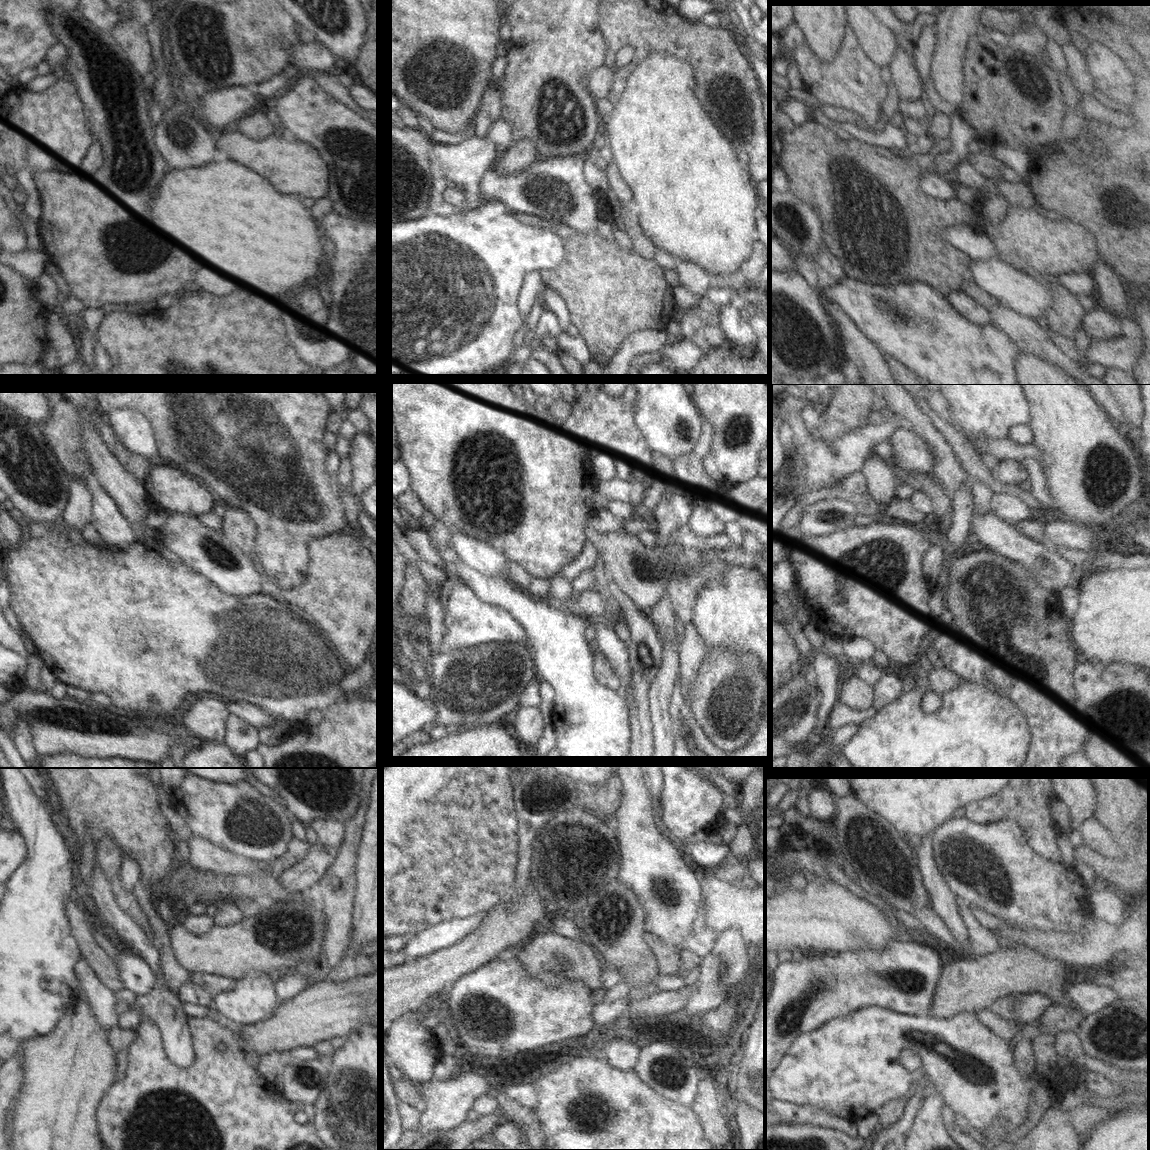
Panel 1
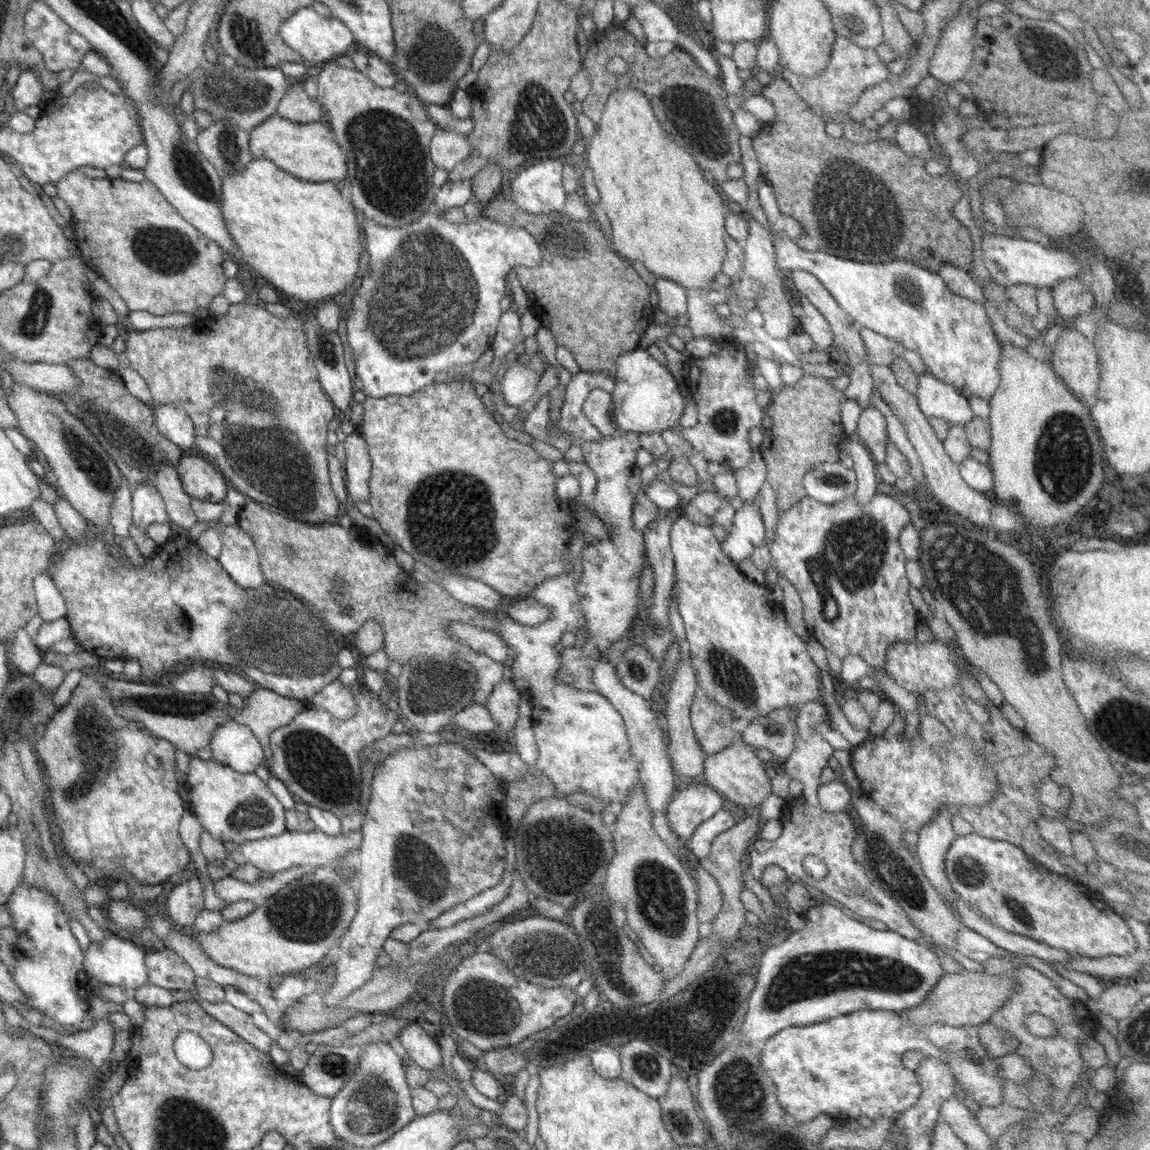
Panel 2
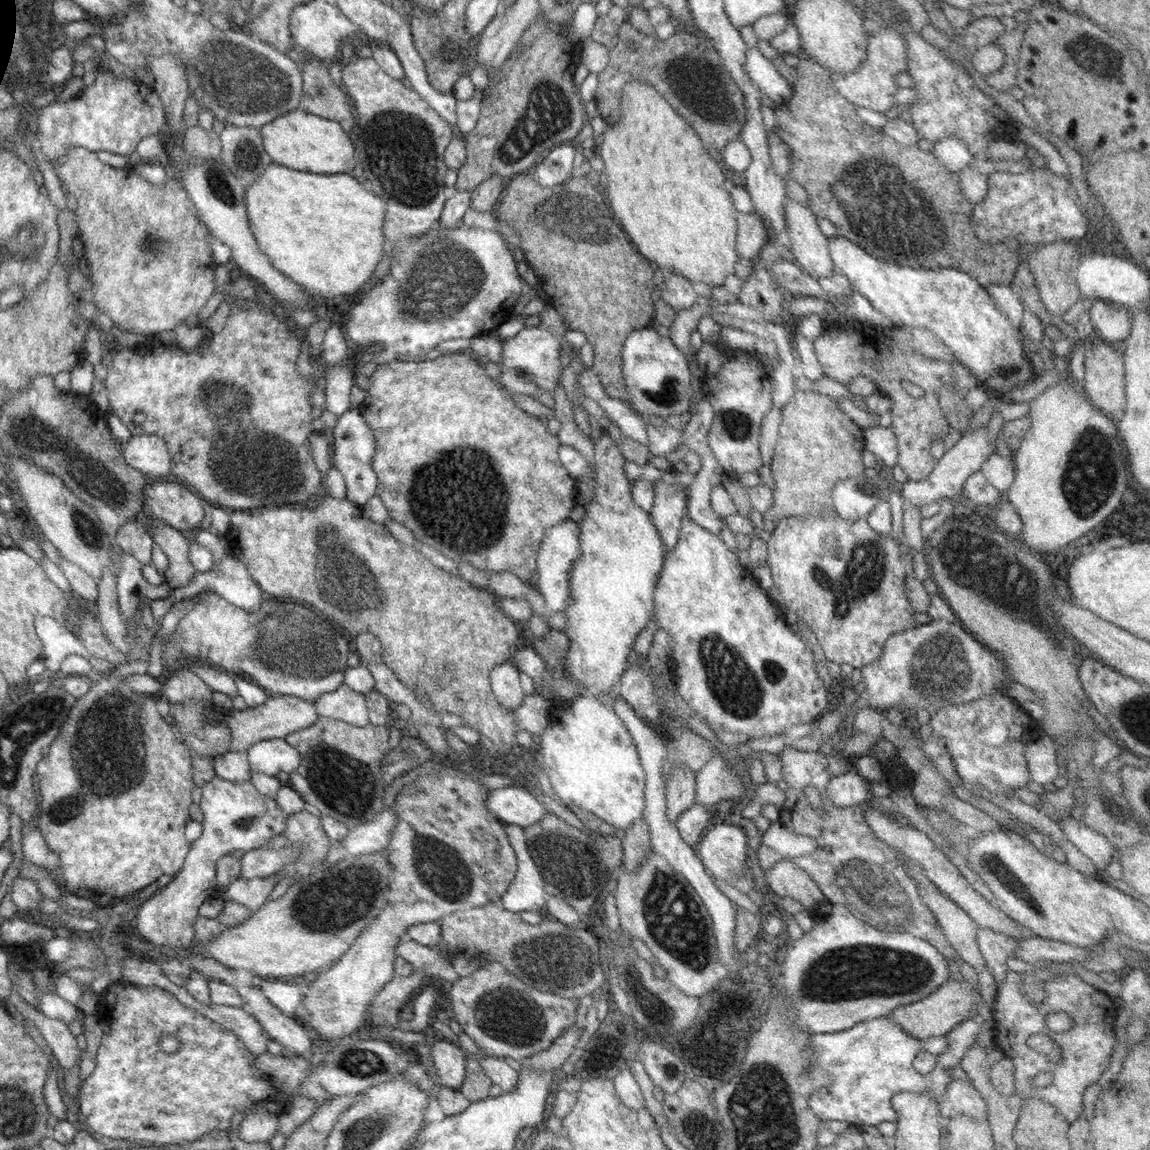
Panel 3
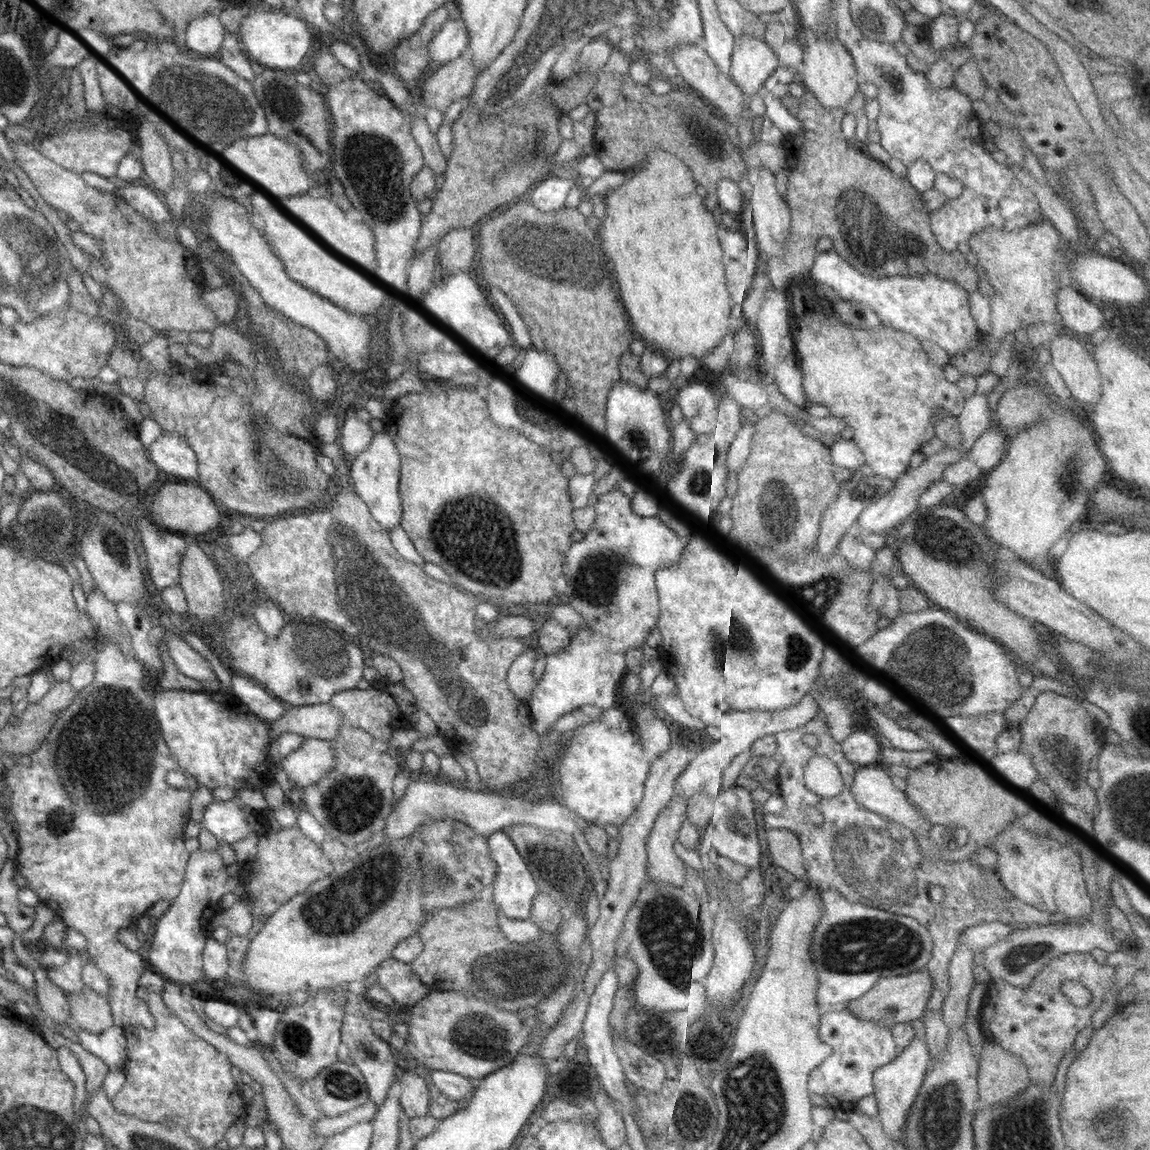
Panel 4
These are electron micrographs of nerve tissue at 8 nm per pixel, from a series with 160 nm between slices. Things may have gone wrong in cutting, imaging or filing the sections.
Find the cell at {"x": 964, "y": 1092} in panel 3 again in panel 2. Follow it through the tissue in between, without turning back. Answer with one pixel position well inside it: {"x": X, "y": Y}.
{"x": 964, "y": 1124}

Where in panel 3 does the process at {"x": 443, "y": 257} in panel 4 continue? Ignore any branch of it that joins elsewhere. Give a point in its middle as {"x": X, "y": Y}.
{"x": 483, "y": 198}

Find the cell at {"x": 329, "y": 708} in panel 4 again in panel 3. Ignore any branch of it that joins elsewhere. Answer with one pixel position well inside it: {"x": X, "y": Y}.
{"x": 275, "y": 719}

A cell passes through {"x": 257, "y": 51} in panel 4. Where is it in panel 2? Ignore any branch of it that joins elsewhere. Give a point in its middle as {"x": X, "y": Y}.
{"x": 318, "y": 38}

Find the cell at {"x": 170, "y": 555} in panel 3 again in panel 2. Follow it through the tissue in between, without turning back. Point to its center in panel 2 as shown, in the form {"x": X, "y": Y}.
{"x": 178, "y": 503}

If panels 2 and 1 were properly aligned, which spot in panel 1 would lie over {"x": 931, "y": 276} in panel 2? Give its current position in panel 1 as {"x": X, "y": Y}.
{"x": 952, "y": 308}

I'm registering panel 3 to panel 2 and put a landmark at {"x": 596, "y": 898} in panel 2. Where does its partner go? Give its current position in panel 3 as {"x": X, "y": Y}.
{"x": 611, "y": 907}

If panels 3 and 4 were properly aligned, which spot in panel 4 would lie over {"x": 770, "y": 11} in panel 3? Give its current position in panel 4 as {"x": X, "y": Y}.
{"x": 772, "y": 60}

